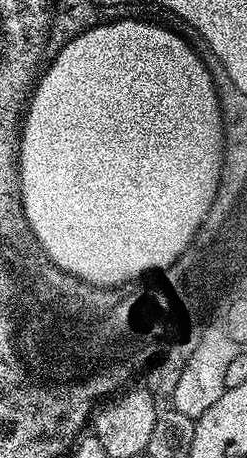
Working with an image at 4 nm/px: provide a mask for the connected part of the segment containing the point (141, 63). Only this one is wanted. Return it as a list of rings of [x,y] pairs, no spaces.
[[[117,19],[106,21],[75,36],[57,56],[44,68],[32,92],[31,99],[35,104],[45,107],[45,139],[37,139],[33,143],[33,151],[27,149],[20,152],[21,169],[21,208],[24,222],[34,233],[40,232],[41,222],[48,217],[49,211],[45,207],[138,207],[141,211],[129,211],[122,217],[121,223],[125,231],[61,231],[57,235],[57,255],[55,266],[67,275],[74,275],[83,283],[91,283],[95,287],[115,287],[119,279],[129,278],[146,267],[162,267],[169,264],[169,259],[179,257],[181,247],[185,247],[185,239],[193,235],[193,227],[201,223],[201,215],[205,215],[205,207],[209,207],[209,199],[213,199],[213,187],[217,187],[215,171],[201,171],[199,165],[193,165],[191,155],[179,155],[171,149],[173,145],[173,125],[175,113],[169,113],[175,107],[175,79],[199,77],[203,79],[203,69],[207,66],[206,60],[201,60],[193,52],[193,47],[181,35],[160,27],[157,23],[144,23],[141,19]]]

